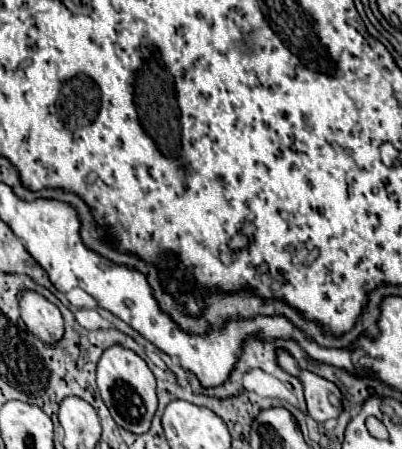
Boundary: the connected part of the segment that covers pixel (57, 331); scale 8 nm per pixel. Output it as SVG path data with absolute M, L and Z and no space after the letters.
M25 289L19 299L19 309L25 325L41 341L55 343L63 337L63 317L59 309L37 291Z

